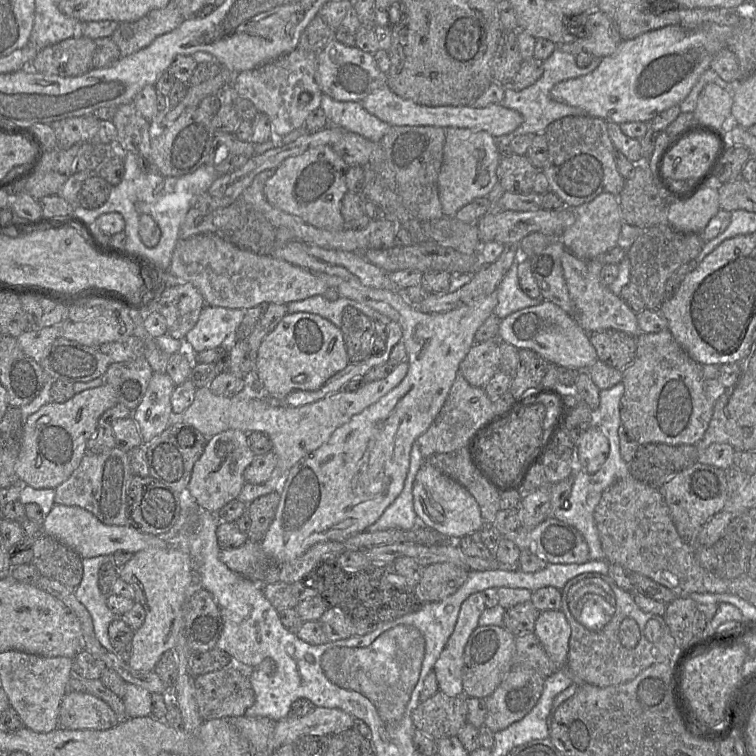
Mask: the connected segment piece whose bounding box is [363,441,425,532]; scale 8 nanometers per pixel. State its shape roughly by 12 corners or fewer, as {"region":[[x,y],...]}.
{"region":[[415,441],[402,491],[363,532],[420,524],[413,483],[425,459]]}

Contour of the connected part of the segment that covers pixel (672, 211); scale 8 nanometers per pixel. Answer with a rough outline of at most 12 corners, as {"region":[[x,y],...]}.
{"region":[[712,181],[691,199],[669,204],[666,223],[700,233],[719,210]]}

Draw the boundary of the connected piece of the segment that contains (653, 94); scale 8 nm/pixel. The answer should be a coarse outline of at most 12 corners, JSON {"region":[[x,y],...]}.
{"region":[[733,27],[623,40],[554,101],[618,125],[679,105]]}

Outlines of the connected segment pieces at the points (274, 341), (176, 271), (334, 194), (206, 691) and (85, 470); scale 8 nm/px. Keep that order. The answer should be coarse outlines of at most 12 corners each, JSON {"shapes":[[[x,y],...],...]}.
{"shapes":[[[288,313],[263,339],[268,396],[318,390],[349,364],[340,328]],[[221,234],[179,240],[168,275],[248,310],[330,288]],[[331,146],[285,159],[264,186],[274,208],[341,230],[348,165]],[[232,665],[196,676],[204,721],[243,716],[250,678]],[[119,447],[87,453],[55,489],[106,525],[128,525],[133,477]]]}

